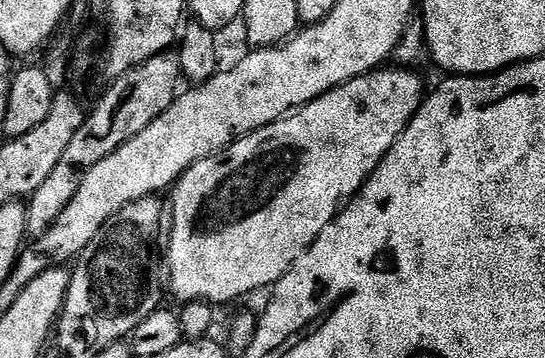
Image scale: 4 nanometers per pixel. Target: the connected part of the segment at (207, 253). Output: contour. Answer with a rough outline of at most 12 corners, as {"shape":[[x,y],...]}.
{"shape":[[380,68],[197,160],[169,294],[274,287],[425,97]]}

